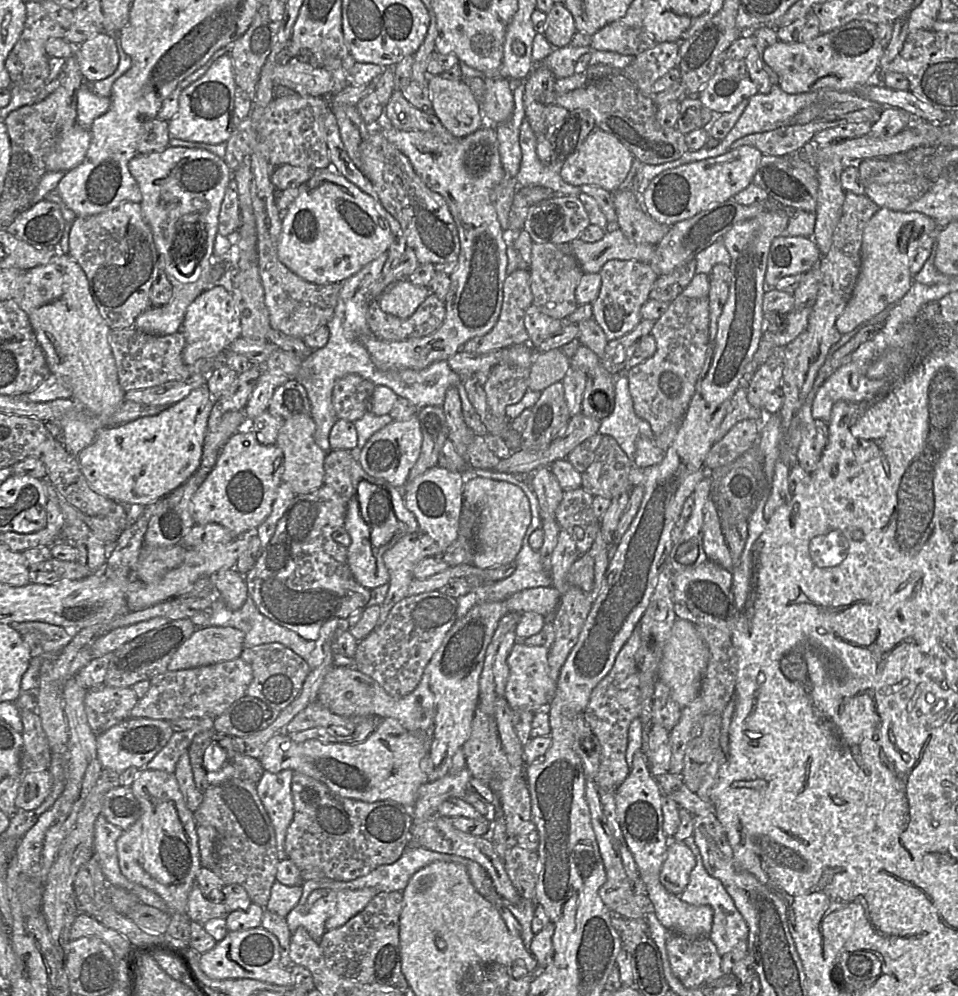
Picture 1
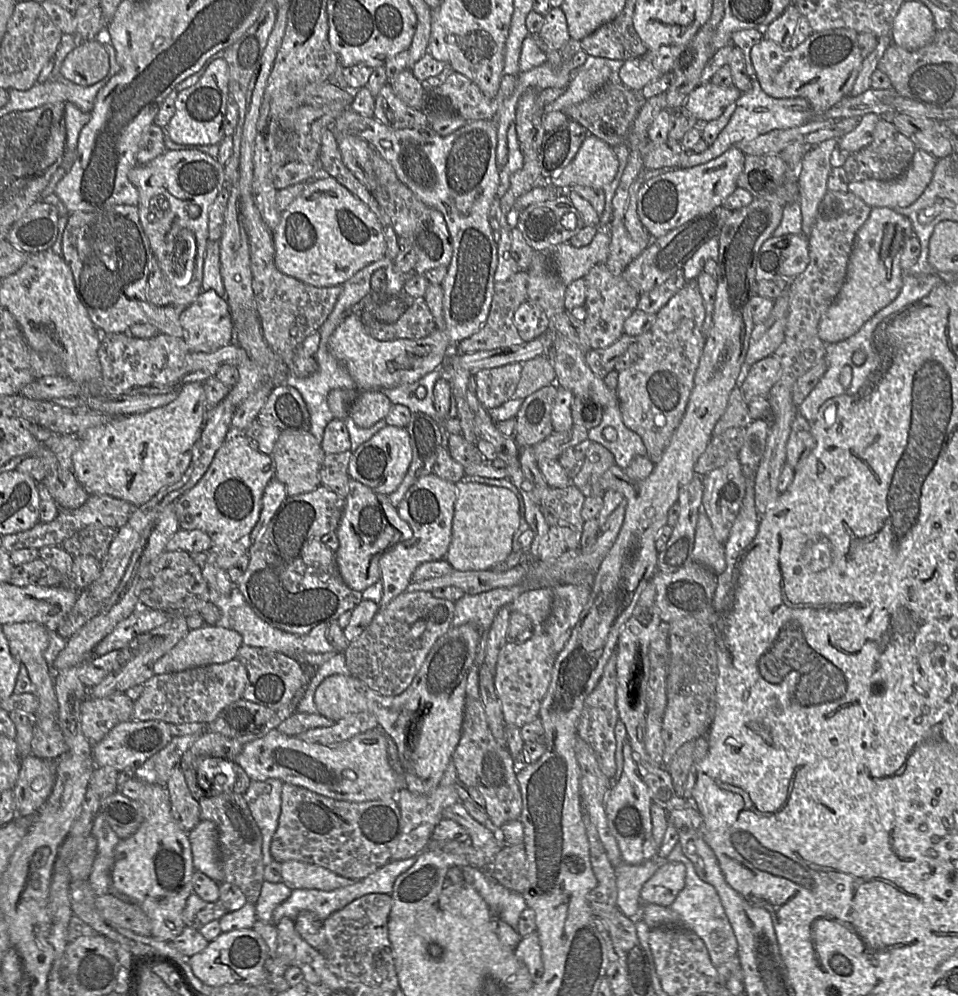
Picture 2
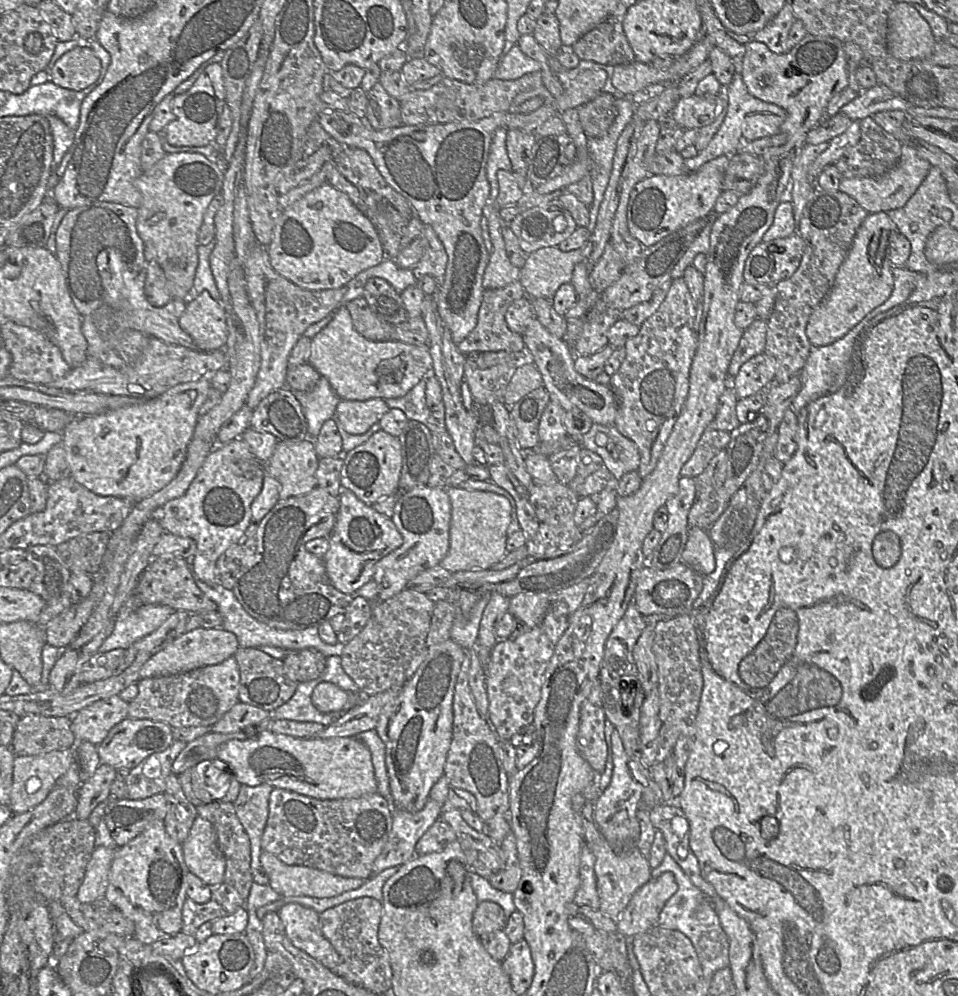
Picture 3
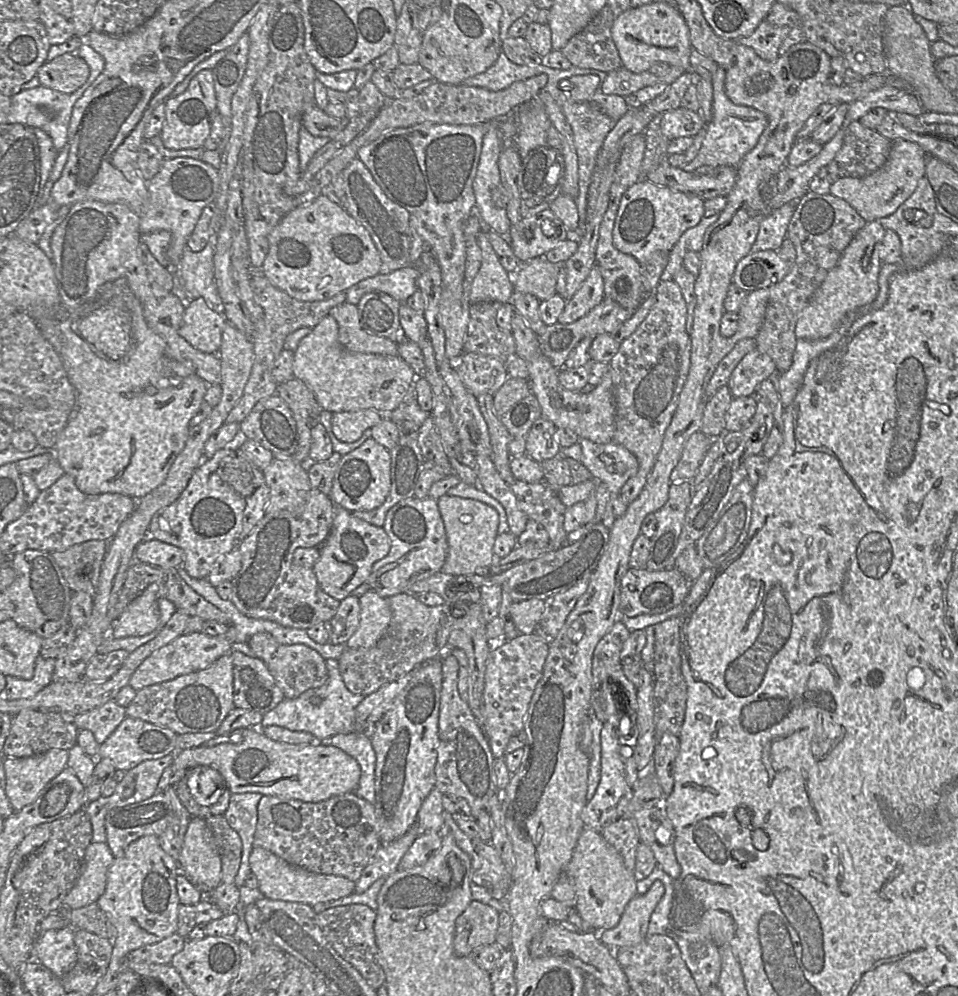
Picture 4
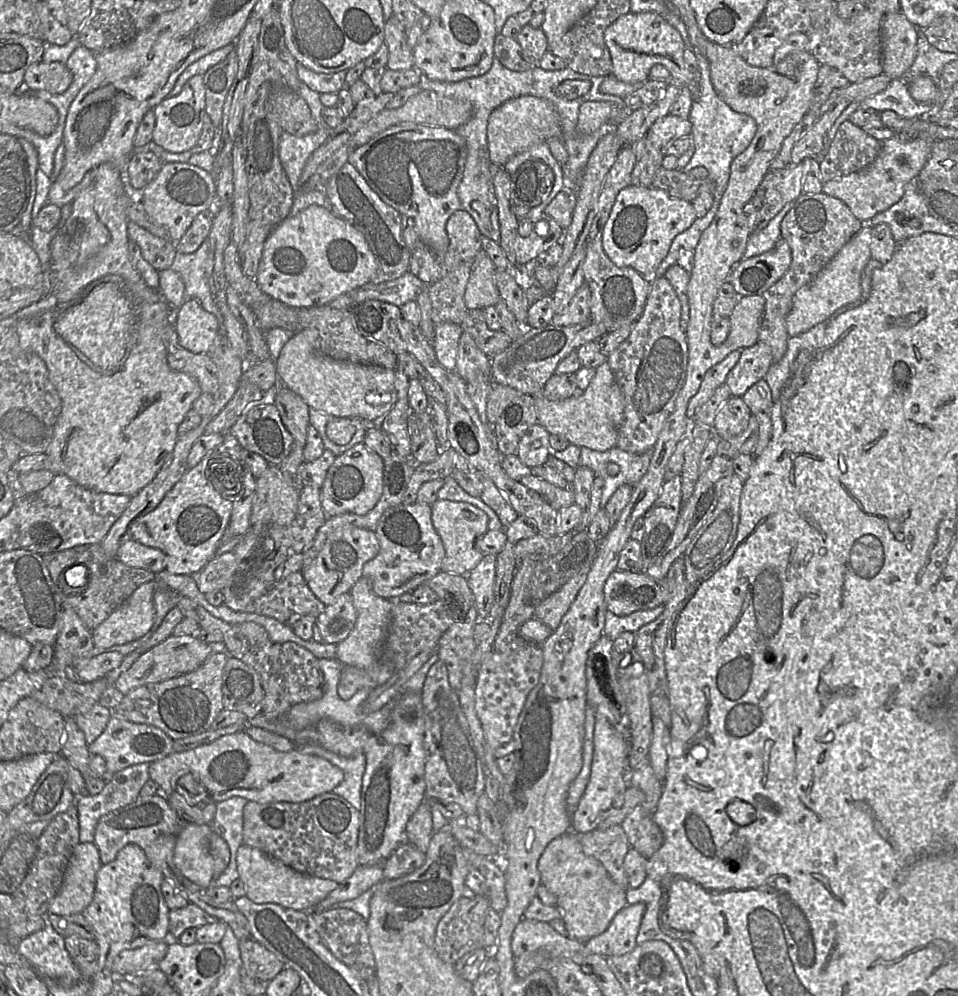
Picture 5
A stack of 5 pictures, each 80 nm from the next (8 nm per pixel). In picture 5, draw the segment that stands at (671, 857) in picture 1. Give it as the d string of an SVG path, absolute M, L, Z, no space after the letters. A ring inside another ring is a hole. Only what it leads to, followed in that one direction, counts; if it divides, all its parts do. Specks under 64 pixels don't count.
M643 902L627 904L603 933L585 943L586 950L606 958L632 951L637 946L636 939L645 911L646 904Z

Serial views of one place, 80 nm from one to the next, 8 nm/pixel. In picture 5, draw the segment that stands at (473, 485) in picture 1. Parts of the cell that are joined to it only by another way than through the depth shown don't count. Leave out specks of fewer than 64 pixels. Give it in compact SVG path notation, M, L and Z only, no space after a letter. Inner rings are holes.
M437 500L431 505L432 524L439 534L444 548L445 559L441 572L466 576L481 561L484 554L477 548L477 540L488 530L488 515L467 502Z

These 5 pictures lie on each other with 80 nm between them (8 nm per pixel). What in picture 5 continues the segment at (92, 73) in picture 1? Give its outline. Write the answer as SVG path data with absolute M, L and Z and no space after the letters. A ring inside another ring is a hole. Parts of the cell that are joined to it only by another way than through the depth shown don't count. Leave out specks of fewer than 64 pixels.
M38 62L28 67L24 83L30 92L46 90L50 93L63 93L73 81L73 74L62 62Z

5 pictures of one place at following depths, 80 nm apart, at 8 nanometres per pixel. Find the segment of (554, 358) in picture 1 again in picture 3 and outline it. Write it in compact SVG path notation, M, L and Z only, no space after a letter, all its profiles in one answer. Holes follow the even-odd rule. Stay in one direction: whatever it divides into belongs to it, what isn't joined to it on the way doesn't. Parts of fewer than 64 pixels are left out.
M533 362L518 367L510 380L502 403L509 409L532 391L543 386L541 373Z

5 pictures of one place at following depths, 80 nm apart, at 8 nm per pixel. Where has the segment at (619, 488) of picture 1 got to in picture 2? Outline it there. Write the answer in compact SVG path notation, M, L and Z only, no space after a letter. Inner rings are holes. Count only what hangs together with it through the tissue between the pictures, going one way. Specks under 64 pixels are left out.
M593 442L586 451L585 460L581 470L572 479L585 497L602 496L606 491L600 487L600 477L615 465L613 454L602 444Z

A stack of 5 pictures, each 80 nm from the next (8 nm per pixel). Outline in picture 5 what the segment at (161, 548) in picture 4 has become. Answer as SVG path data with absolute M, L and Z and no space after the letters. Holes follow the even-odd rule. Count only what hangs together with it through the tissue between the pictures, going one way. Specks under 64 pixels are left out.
M127 540L121 544L116 552L115 559L124 565L142 568L155 574L165 570L166 566L166 555L164 552L133 540Z

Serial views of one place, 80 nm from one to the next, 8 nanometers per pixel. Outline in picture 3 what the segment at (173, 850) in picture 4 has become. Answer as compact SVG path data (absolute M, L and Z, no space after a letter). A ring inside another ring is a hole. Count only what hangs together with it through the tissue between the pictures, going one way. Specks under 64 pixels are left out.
M172 772L166 779L164 796L168 803L164 824L167 833L179 843L183 843L198 816L197 807L186 797L179 776Z

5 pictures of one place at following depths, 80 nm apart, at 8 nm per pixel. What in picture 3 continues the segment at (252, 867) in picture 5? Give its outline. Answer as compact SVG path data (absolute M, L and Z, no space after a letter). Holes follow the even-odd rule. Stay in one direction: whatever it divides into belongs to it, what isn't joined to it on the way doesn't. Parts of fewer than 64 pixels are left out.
M262 851L259 862L268 876L268 884L281 897L330 898L357 889L364 882L364 879L333 875L308 866L289 865L267 851Z

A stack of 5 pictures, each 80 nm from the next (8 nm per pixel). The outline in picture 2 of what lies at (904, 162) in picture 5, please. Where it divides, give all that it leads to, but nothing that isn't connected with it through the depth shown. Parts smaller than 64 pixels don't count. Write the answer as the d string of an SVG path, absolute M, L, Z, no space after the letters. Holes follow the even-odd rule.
M916 149L906 171L892 180L867 179L850 182L848 191L872 208L904 208L914 203L931 182L938 159Z

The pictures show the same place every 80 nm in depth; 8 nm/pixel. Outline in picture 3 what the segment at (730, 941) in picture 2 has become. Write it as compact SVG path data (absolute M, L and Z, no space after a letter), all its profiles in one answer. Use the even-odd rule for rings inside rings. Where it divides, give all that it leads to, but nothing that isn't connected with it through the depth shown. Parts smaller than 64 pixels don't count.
M666 853L661 864L652 869L651 879L659 877L664 872L674 874L678 890L665 903L659 914L657 925L679 931L687 936L695 948L704 976L712 980L718 970L729 966L729 941L719 916L712 901L693 884L681 866L668 853Z

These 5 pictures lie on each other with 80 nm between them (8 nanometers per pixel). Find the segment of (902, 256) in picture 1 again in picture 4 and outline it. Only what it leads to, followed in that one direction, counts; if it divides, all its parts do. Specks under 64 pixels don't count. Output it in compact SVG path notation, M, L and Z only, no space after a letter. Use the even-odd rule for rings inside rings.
M878 220L866 223L844 250L838 263L827 274L808 305L800 313L795 334L798 339L820 340L829 337L851 319L851 323L864 313L863 306L871 303L879 291L878 278L882 266L879 258L881 243L886 228Z

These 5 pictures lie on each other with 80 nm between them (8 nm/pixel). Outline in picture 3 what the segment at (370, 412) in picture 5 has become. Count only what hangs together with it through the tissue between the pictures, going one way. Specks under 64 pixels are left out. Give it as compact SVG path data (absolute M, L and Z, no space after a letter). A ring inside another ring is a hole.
M339 306L331 321L311 338L307 363L329 381L341 400L358 401L403 397L433 366L426 343L412 345L395 340L374 342L366 339L354 328L345 306Z

